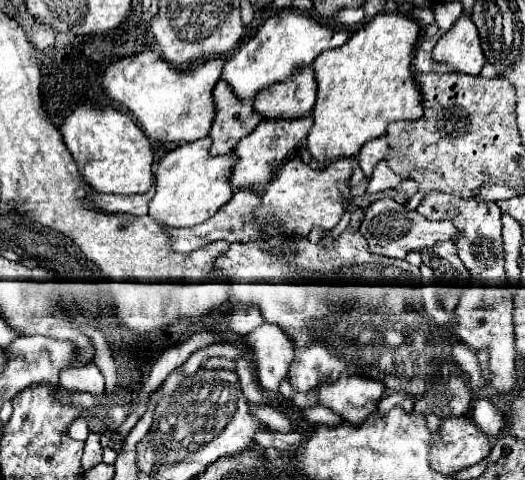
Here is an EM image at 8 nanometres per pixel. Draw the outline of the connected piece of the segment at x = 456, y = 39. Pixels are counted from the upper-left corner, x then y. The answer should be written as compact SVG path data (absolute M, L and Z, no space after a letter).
M462 16L436 44L432 58L454 66L462 74L480 74L484 66L484 54L480 48L478 30L470 16Z

